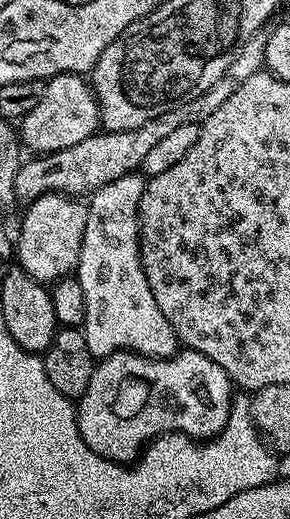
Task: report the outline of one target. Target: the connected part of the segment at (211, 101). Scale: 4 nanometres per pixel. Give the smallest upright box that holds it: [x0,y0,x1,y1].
[16,30,269,202]

